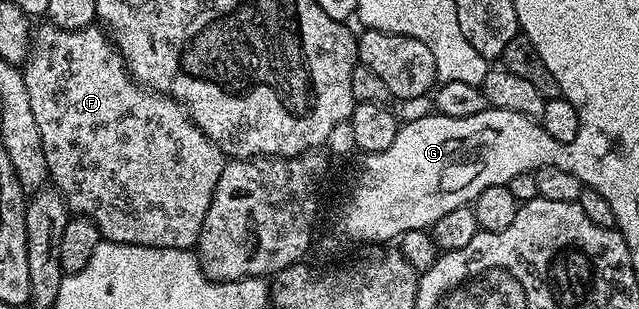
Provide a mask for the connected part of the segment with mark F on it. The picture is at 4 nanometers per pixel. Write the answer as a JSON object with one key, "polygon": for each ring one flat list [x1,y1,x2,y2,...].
{"polygon":[[43,22,40,28,38,25,34,29,31,37,31,50,21,71,25,90,29,94,29,106,33,110,33,118,37,122,37,131,41,133,41,146,45,150,45,162,50,183,61,193,68,209,76,216,87,216,91,219,99,228,100,237,104,240,112,240,114,244,194,249,199,242,205,214,209,214,209,202,213,202,213,190,217,190,217,178,221,178,225,157,223,151,191,121,187,109,182,104,173,103,171,97,162,96,160,92,153,92,151,89,143,87,142,84,138,84,128,72,123,55,111,43,111,37,99,26,70,32,64,28,56,28,50,22]]}

